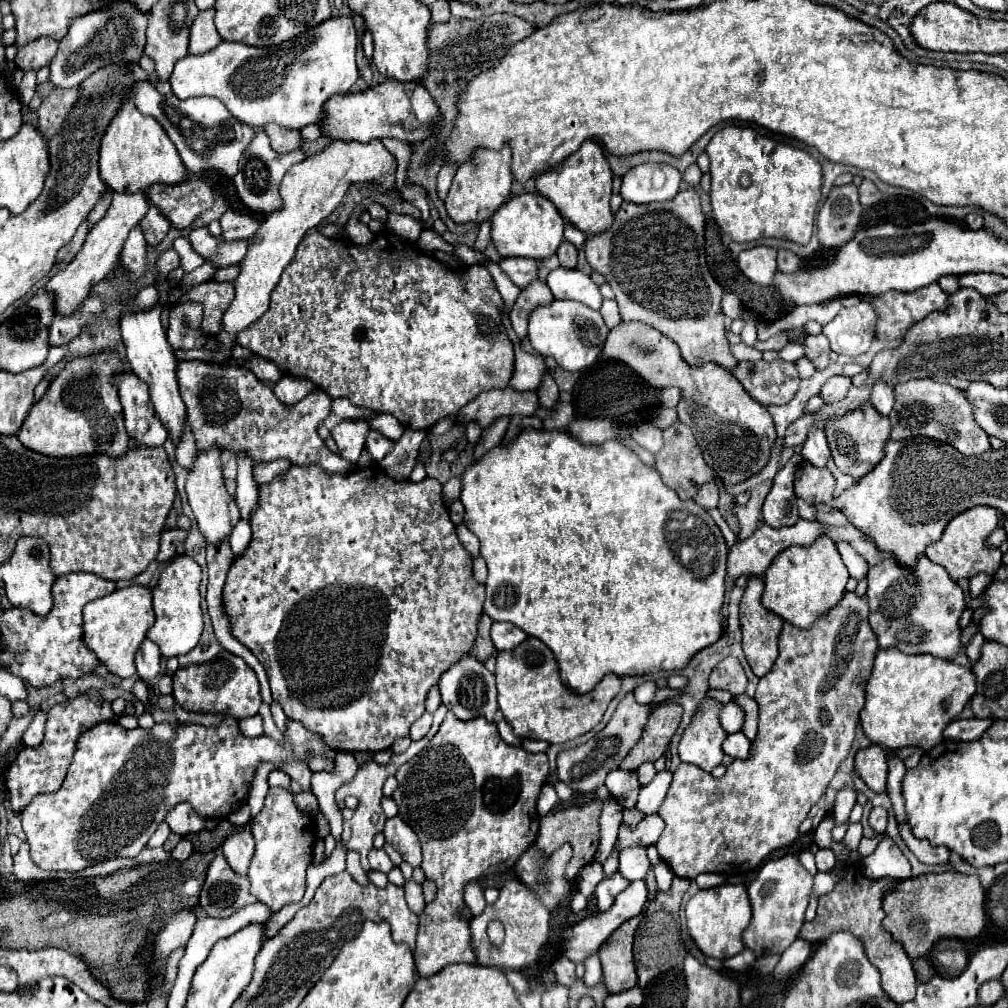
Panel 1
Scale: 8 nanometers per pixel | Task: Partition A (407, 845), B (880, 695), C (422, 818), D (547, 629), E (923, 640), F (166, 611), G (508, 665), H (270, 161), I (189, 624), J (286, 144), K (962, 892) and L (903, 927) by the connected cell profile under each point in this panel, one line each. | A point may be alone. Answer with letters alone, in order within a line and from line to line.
A
B
C
D
E
F I
G
H
J
K L

